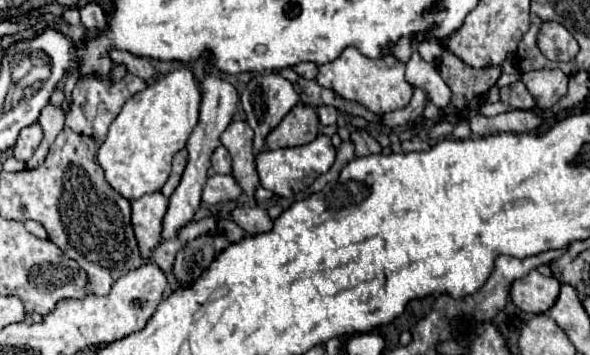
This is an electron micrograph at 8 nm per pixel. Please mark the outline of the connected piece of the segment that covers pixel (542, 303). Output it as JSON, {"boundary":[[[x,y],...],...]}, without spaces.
{"boundary":[[[529,271],[521,281],[511,285],[513,303],[525,313],[547,313],[561,291],[561,283],[555,277],[545,277],[539,271]]]}

